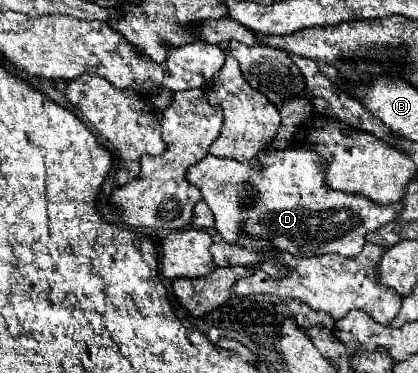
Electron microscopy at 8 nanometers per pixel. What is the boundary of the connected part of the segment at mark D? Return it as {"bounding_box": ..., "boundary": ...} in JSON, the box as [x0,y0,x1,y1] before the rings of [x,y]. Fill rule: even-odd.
{"bounding_box":[187,149,401,257],"boundary":[[[267,149],[257,155],[259,167],[251,163],[241,163],[235,159],[221,159],[207,155],[201,163],[187,169],[187,181],[195,185],[203,201],[215,215],[217,233],[231,245],[239,243],[239,233],[253,235],[253,239],[269,241],[279,251],[287,251],[291,255],[315,257],[327,253],[339,253],[343,257],[355,257],[361,253],[365,245],[365,235],[377,231],[379,227],[397,219],[401,211],[399,205],[375,205],[367,201],[363,195],[347,195],[341,191],[331,191],[325,185],[325,163],[317,153],[307,149]],[[247,195],[253,195],[253,201],[247,203]]]}

